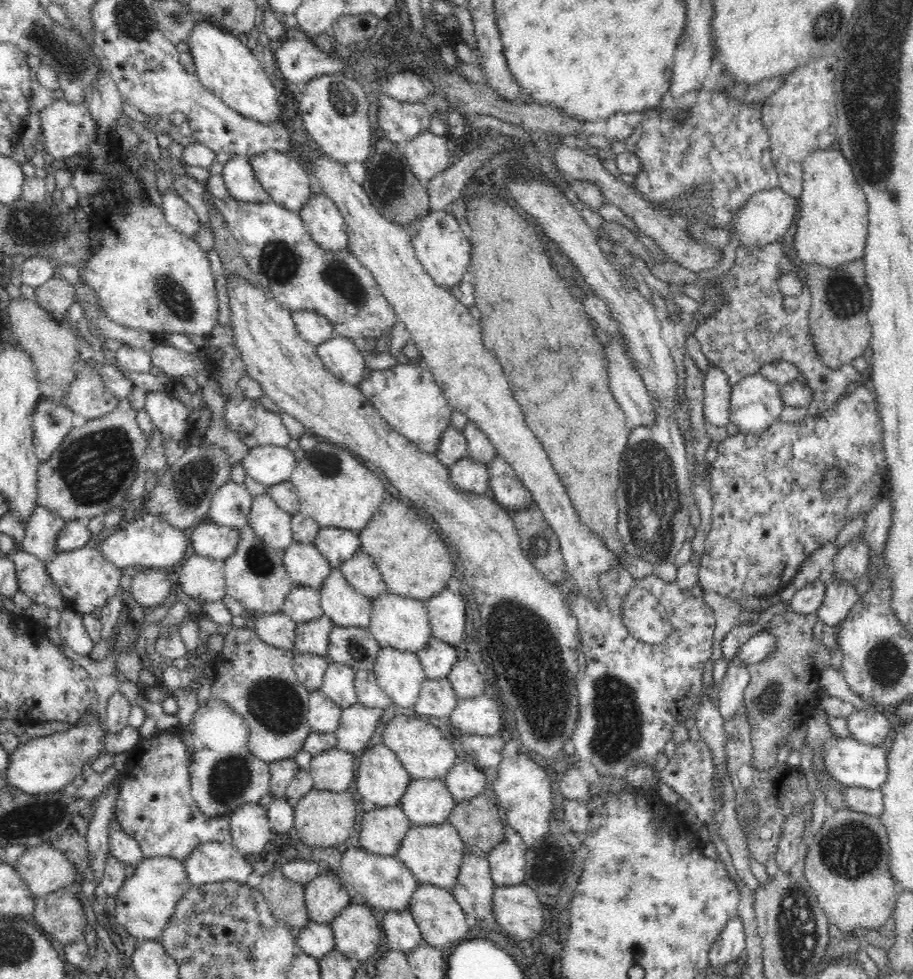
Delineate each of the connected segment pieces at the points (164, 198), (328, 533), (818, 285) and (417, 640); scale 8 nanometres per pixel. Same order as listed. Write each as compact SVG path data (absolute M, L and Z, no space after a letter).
M168 189L164 194L161 194L161 207L168 223L178 232L189 237L193 238L202 225L192 206L184 201L175 190Z
M322 527L313 544L332 568L339 568L361 549L358 533L337 527Z
M860 258L838 268L810 264L806 266L804 280L811 294L809 329L820 360L834 370L852 363L870 346L872 336L867 317L871 296L865 279L864 261Z
M386 592L377 596L371 603L371 622L368 628L381 647L417 653L428 646L433 633L424 601Z

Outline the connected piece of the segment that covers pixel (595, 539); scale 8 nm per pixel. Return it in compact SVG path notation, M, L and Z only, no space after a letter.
M317 151L313 153L311 162L311 179L318 182L323 188L324 194L328 195L339 208L340 214L344 217L348 231L349 248L352 254L372 273L376 279L380 291L386 297L391 307L396 311L397 318L407 328L410 338L415 343L422 358L422 365L432 371L435 383L442 389L444 396L448 399L448 404L454 411L464 413L469 421L476 423L481 431L492 441L496 447L499 457L502 457L518 475L522 485L533 495L534 502L543 513L546 523L550 526L558 540L562 550L565 564L565 573L568 574L567 589L573 593L579 592L584 596L600 598L600 587L598 587L598 576L602 572L612 570L619 564L619 557L612 553L603 540L593 531L588 530L579 520L572 500L568 497L566 488L552 462L548 460L546 450L534 436L534 432L528 428L526 418L522 414L522 408L510 394L510 386L506 376L502 374L502 366L498 364L496 356L492 354L482 342L481 322L474 319L470 309L464 306L451 292L443 290L434 283L434 279L426 272L415 253L415 248L411 243L411 236L406 231L405 226L396 224L392 220L384 218L378 209L372 204L372 200L362 186L358 185L348 169L348 164L332 161L325 153Z

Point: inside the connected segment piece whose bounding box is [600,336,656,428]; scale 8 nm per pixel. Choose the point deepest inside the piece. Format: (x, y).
(626, 384)

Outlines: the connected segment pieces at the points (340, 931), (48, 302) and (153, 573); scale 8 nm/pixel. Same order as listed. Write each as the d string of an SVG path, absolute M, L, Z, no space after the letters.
M367 905L348 906L328 924L334 933L335 949L344 956L364 963L380 943L380 926Z
M60 276L50 277L46 284L38 286L35 290L34 301L37 305L45 312L50 312L55 316L66 312L76 301L74 299L77 292L75 286Z
M145 568L138 569L128 589L140 605L155 608L170 602L175 586L168 579L165 570Z

